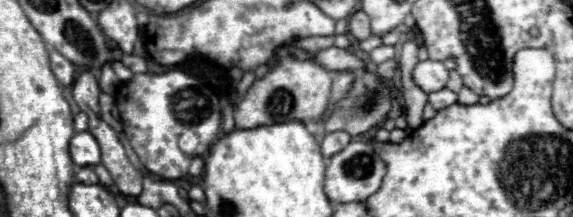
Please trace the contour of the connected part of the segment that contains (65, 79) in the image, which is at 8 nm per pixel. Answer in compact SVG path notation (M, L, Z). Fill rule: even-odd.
M52 52L52 56L56 56L58 62L52 62L52 72L56 74L56 78L60 80L62 86L70 86L72 80L74 80L74 74L76 74L76 66L72 62L68 62L64 56L60 58L58 52Z

